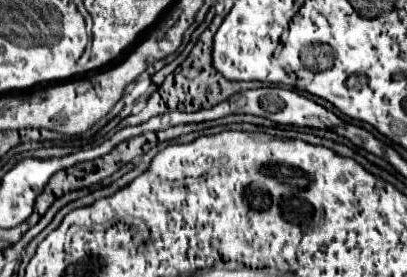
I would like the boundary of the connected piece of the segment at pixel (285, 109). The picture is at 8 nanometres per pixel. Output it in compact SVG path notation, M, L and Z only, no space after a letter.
M264 86L261 88L254 88L254 90L244 90L244 92L238 92L238 94L232 94L228 100L212 106L210 110L198 110L198 112L192 112L192 114L186 114L186 112L168 112L168 114L162 114L162 116L156 116L152 118L150 122L150 130L156 132L156 130L166 130L174 124L190 124L190 122L206 122L206 120L218 120L218 118L224 118L228 114L256 114L256 116L264 116L276 124L284 124L284 126L300 126L300 128L326 128L326 130L332 130L344 138L348 138L352 144L372 152L372 154L378 154L378 156L384 156L386 154L386 148L382 146L382 142L378 138L374 138L368 130L360 128L360 126L354 126L350 122L344 122L342 118L338 118L334 112L326 110L324 106L316 104L314 100L308 100L306 96L298 94L296 90L288 90L283 86Z

